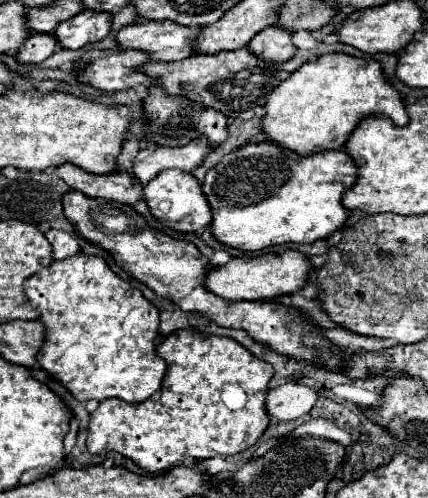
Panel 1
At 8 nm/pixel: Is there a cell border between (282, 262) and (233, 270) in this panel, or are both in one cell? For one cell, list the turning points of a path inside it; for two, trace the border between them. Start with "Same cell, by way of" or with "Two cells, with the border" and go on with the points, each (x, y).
Same cell, by way of (257, 262)

